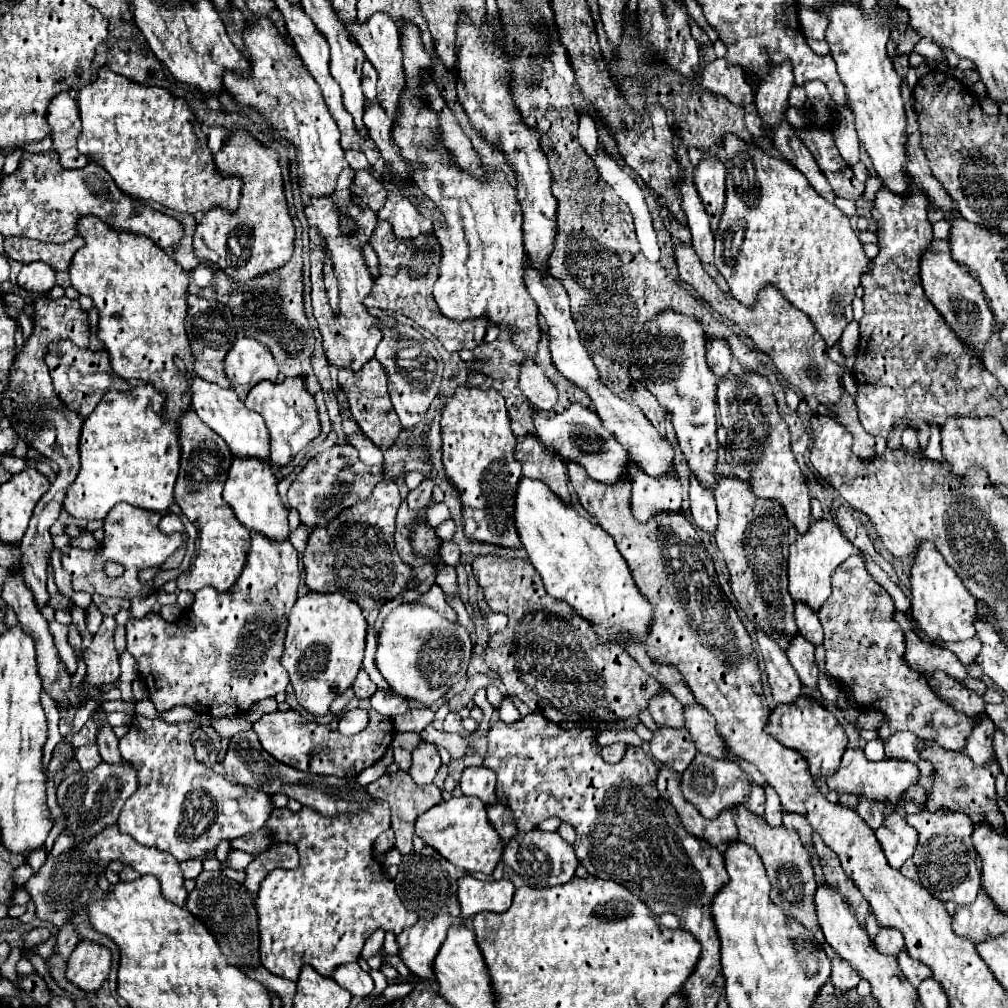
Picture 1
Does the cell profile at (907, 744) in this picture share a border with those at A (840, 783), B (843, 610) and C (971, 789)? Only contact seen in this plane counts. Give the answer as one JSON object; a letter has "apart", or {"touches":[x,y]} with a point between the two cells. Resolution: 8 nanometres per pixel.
{"A":{"touches":[906,760]},"B":{"touches":[905,730]},"C":{"touches":[924,759]}}

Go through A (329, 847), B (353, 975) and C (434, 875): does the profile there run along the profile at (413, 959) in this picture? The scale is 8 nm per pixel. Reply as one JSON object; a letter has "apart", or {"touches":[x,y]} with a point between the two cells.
{"A":{"touches":[408,927]},"B":"apart","C":{"touches":[440,914]}}

